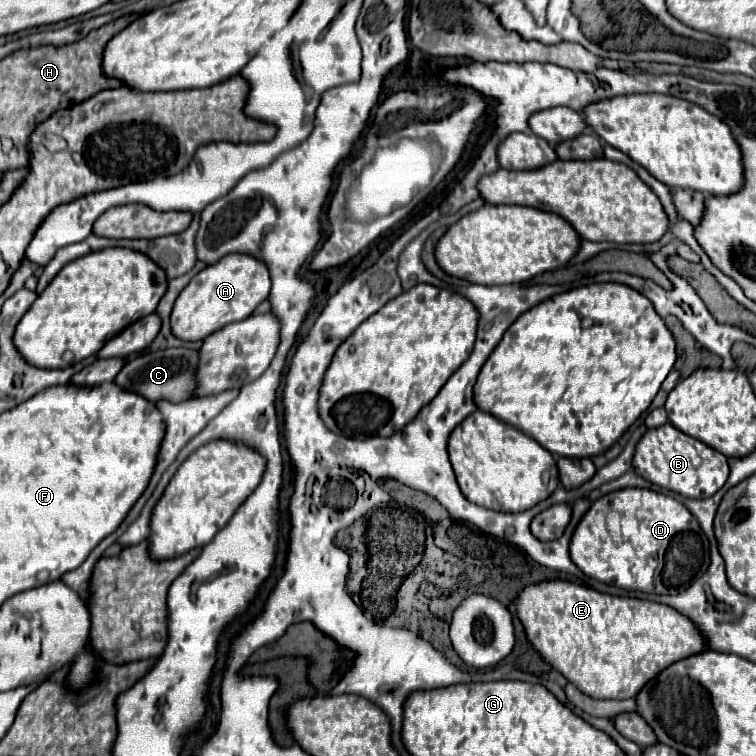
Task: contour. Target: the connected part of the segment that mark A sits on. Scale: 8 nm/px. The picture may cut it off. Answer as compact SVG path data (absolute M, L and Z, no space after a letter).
M233 253L205 267L179 293L171 311L171 333L181 341L201 341L223 325L247 319L253 309L267 299L271 279L267 267L255 257Z

